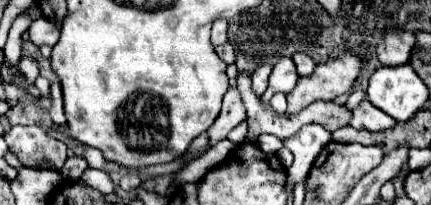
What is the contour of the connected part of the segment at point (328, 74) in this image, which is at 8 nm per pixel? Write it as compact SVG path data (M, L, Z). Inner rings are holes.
M345 50L341 56L317 64L315 72L297 80L293 92L287 94L289 114L301 112L315 100L335 100L347 94L359 76L363 60L353 50Z

